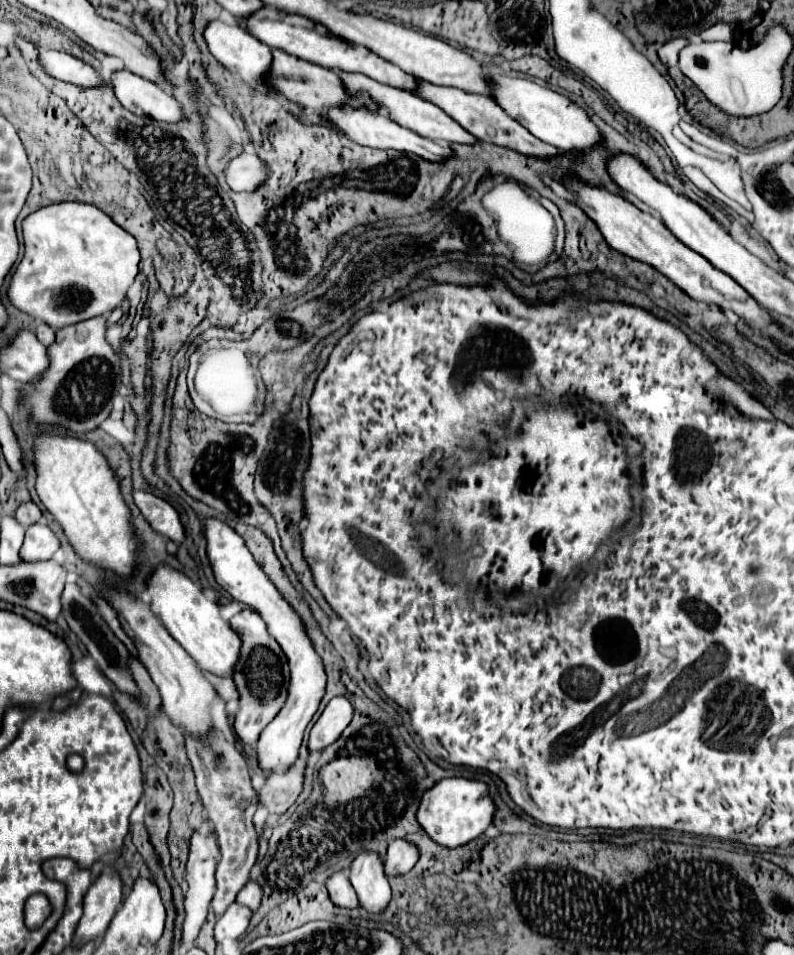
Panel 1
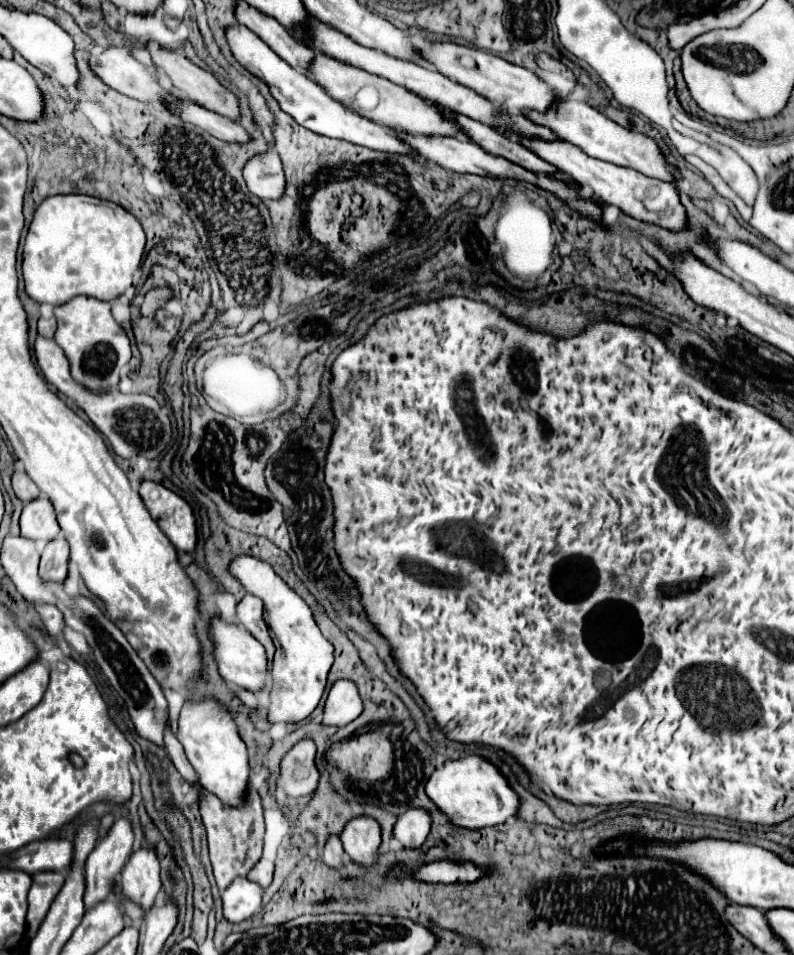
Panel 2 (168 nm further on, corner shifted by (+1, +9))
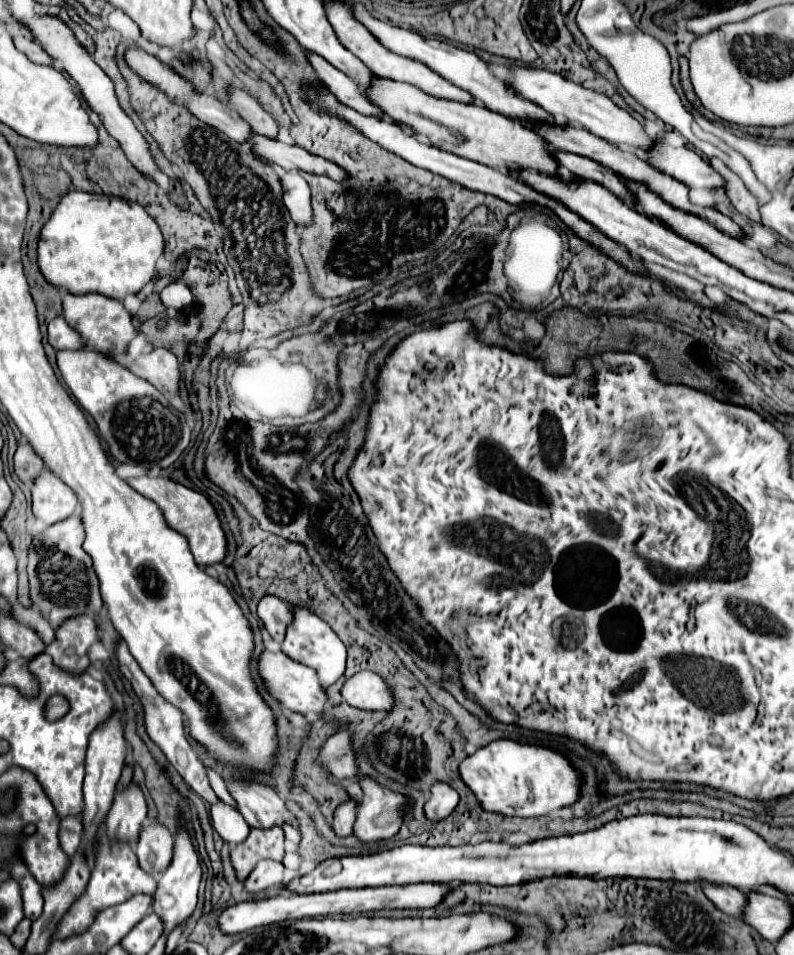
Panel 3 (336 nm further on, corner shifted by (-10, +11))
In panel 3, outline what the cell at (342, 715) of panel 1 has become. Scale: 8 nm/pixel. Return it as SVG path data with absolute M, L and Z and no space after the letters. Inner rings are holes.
M357 672L351 676L343 690L343 700L361 710L391 710L395 700L391 688L379 674Z

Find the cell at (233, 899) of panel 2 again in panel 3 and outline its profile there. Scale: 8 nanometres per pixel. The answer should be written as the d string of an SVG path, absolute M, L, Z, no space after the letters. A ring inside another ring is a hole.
M261 860L243 884L249 892L261 892L265 888L273 888L279 882L283 882L283 874L285 874L285 866L281 862Z

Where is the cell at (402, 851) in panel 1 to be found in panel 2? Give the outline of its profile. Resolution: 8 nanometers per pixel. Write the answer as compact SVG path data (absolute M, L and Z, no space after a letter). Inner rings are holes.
M414 808L398 818L392 834L402 844L402 848L420 848L430 832L430 816L428 812Z

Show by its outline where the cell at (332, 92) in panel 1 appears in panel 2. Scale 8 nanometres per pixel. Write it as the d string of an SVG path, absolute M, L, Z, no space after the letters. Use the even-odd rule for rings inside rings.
M316 54L310 62L308 74L318 86L326 90L328 96L338 100L346 108L352 108L352 112L366 116L368 120L378 120L388 128L420 136L454 136L458 132L458 126L446 120L434 102L428 102L386 78L368 74L360 68L352 68L350 64L340 64L340 60L332 60L330 56Z

